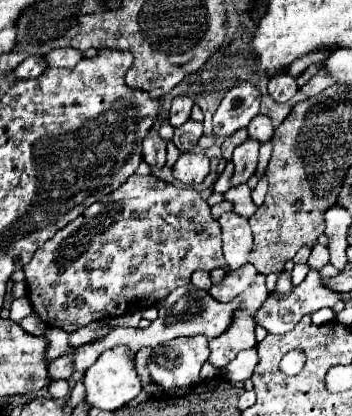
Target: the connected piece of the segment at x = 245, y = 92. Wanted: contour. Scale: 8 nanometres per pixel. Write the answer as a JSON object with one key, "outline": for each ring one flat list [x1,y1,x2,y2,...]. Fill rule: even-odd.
{"outline":[[243,81,229,89,212,119,214,136,203,135,197,145,201,149,207,149,213,145,213,138,229,137,233,131,247,127,249,121,259,113,259,103,261,91,251,81]]}

